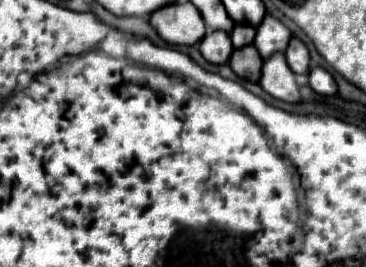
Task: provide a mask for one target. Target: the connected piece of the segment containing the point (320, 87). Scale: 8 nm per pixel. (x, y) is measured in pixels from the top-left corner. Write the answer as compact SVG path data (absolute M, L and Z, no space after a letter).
M312 67L310 73L308 73L308 77L310 77L310 87L312 87L318 95L328 95L328 97L332 97L332 95L338 93L338 87L336 87L332 75L330 75L328 71L324 71L322 67Z

